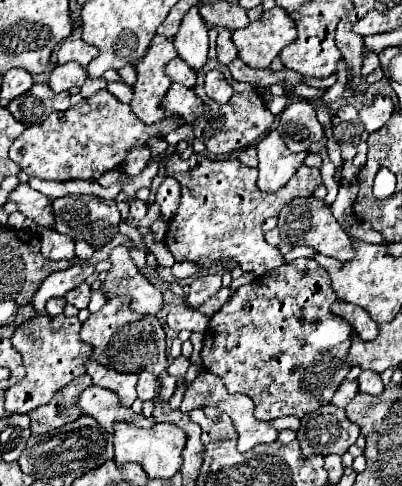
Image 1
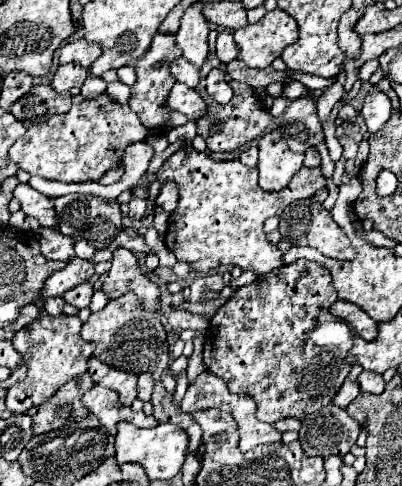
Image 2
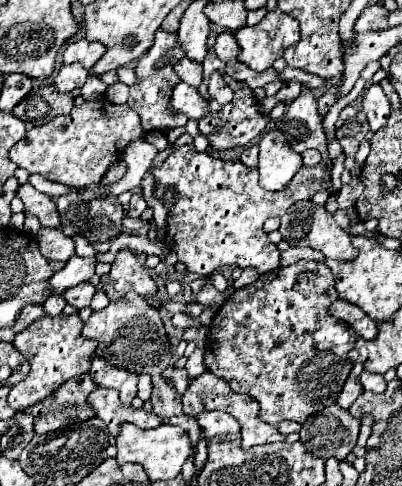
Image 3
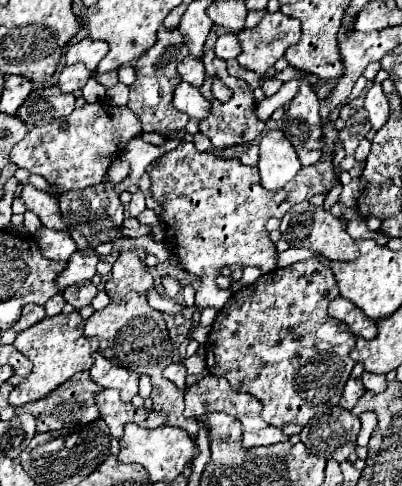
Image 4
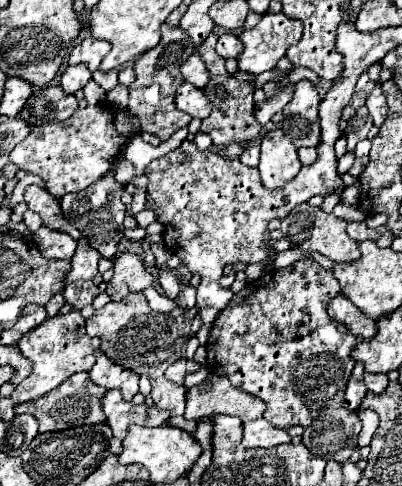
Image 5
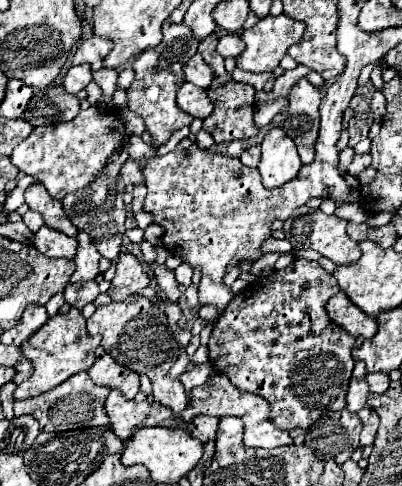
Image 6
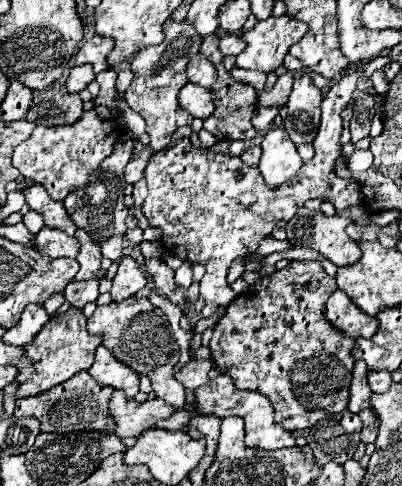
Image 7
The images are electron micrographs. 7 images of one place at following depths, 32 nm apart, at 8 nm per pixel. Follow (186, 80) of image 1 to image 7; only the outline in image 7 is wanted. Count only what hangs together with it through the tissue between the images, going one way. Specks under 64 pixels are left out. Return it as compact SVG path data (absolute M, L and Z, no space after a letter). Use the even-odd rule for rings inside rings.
M196 54L196 56L192 56L192 60L188 64L188 78L194 84L212 88L212 84L216 82L216 68L202 54Z

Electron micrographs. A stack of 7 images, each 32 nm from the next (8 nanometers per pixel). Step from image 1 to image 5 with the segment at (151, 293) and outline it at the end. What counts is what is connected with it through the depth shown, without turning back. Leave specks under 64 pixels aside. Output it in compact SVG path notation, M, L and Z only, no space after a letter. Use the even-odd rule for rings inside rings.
M124 252L116 258L114 262L114 276L108 282L106 294L114 300L120 302L126 298L130 292L142 292L152 284L152 274L144 268L142 260L138 254Z

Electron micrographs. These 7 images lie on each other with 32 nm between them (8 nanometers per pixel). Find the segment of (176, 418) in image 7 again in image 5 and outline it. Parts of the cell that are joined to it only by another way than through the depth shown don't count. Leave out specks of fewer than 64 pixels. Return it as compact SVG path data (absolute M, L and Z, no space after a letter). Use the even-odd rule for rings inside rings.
M212 376L212 382L204 382L204 384L198 384L196 388L190 388L188 390L184 418L186 420L196 420L196 418L210 416L210 414L238 416L244 422L244 440L242 440L244 448L258 448L258 446L272 448L272 446L278 446L278 444L292 442L292 438L288 436L288 432L284 432L280 428L274 428L264 418L264 410L266 410L266 404L260 398L234 388L226 376Z

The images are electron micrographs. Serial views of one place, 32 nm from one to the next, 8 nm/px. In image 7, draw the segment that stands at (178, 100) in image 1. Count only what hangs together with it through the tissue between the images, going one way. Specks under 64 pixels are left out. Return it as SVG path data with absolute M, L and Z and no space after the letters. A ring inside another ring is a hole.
M186 84L180 90L180 106L188 110L194 118L206 120L214 112L214 102L212 102L212 92L208 88L202 88L198 84Z

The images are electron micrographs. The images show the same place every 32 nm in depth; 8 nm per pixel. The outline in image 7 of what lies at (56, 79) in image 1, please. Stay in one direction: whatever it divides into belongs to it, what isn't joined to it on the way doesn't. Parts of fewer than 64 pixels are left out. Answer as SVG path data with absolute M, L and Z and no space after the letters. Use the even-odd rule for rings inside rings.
M92 64L76 66L76 68L72 68L72 72L70 72L70 78L68 78L68 82L66 82L66 88L68 88L68 92L80 92L80 90L84 90L94 78L96 78L96 74L94 74L94 70L92 70Z

